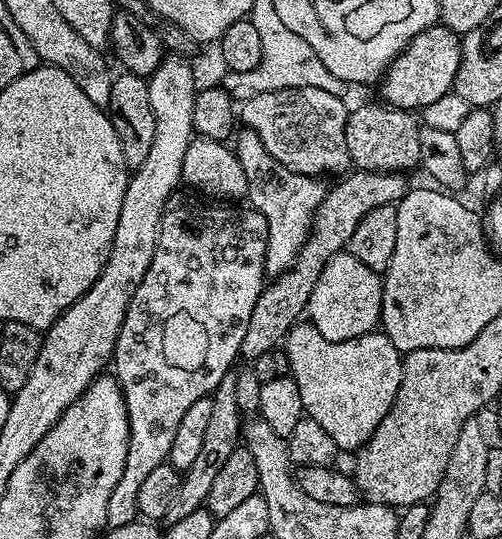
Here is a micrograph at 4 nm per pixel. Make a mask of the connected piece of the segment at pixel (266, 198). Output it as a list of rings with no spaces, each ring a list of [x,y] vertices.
[[[242,127],[236,133],[235,151],[243,166],[243,174],[247,174],[247,200],[257,209],[263,218],[267,218],[267,238],[265,239],[265,275],[272,278],[280,272],[286,272],[299,254],[303,242],[309,237],[313,227],[313,216],[317,212],[319,202],[323,202],[327,188],[320,184],[317,176],[304,176],[298,172],[287,170],[271,154],[267,154],[267,146],[250,128]]]

